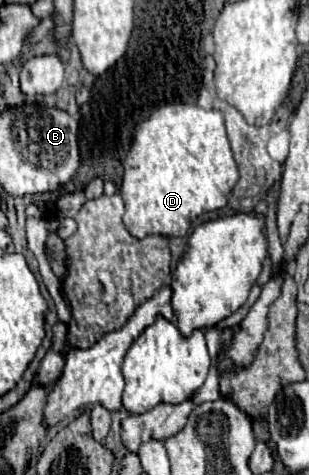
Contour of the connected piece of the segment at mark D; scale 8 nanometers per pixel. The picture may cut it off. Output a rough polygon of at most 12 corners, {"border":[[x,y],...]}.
{"border":[[169,103],[123,161],[127,231],[185,235],[239,173],[223,113]]}

